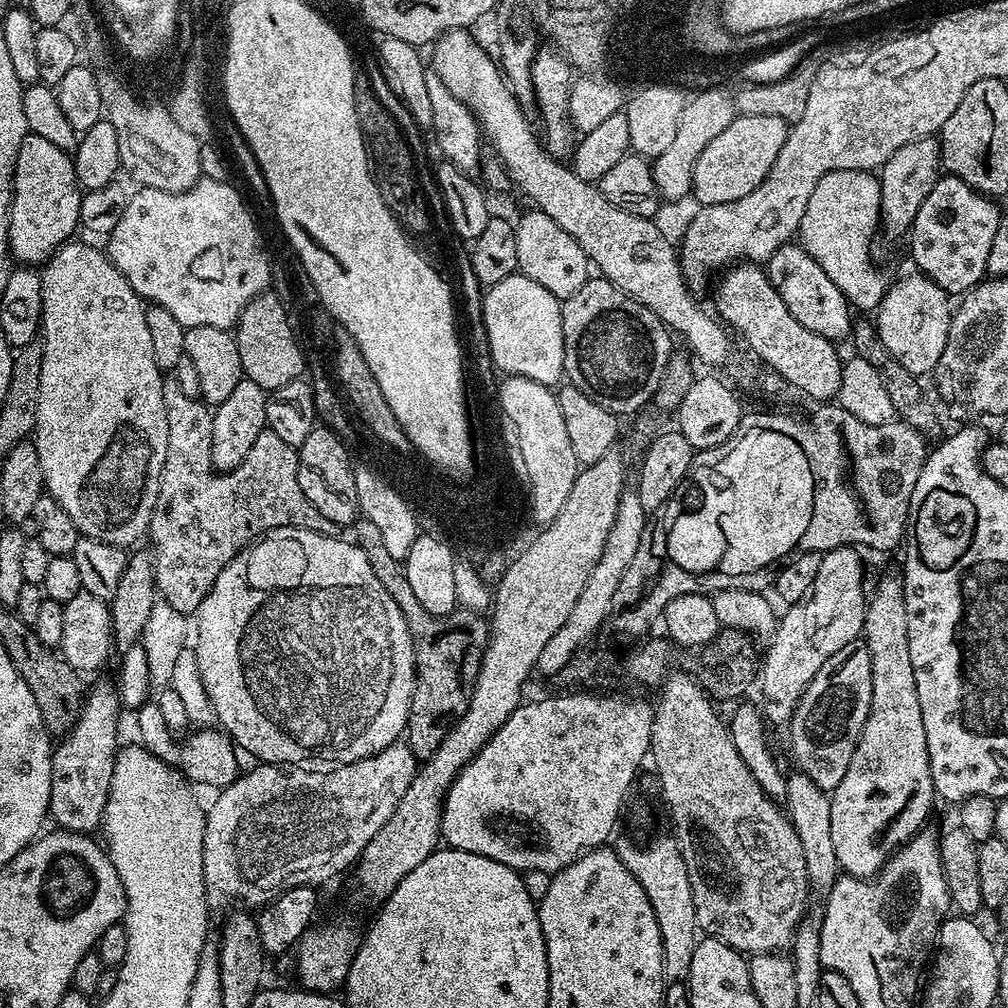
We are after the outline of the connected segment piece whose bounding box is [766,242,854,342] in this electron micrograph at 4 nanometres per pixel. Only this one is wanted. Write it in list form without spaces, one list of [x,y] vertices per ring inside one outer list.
[[[799,243],[784,244],[766,262],[770,282],[778,290],[786,310],[814,334],[833,342],[847,341],[853,328],[854,312],[843,292],[826,276],[826,271]]]

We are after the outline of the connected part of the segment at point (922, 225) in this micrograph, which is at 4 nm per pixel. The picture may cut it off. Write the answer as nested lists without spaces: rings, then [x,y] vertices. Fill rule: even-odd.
[[[941,175],[934,190],[918,210],[910,229],[910,259],[919,271],[949,294],[963,294],[985,279],[990,246],[998,230],[1001,205],[982,192],[975,192],[956,176]]]

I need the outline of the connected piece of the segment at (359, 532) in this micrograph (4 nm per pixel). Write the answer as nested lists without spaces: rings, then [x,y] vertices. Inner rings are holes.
[[[360,518],[354,525],[354,531],[355,543],[359,544],[366,558],[370,558],[370,566],[378,582],[382,582],[390,598],[398,602],[398,610],[402,610],[402,618],[406,618],[406,626],[412,635],[412,645],[416,651],[416,689],[410,702],[406,743],[417,760],[423,762],[430,759],[438,746],[442,746],[442,738],[446,738],[453,724],[462,714],[466,714],[480,663],[488,649],[490,624],[481,613],[467,610],[457,610],[448,616],[429,614],[422,602],[414,598],[414,590],[410,590],[403,563],[390,558],[378,526]]]

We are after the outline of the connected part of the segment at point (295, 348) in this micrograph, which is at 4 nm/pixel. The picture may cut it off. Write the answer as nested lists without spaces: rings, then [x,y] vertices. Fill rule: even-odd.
[[[272,290],[261,292],[244,307],[234,325],[234,335],[238,342],[238,358],[242,358],[245,377],[258,387],[265,390],[281,388],[305,375],[304,352],[292,333],[292,324],[288,321],[288,312],[284,309],[283,302]]]

